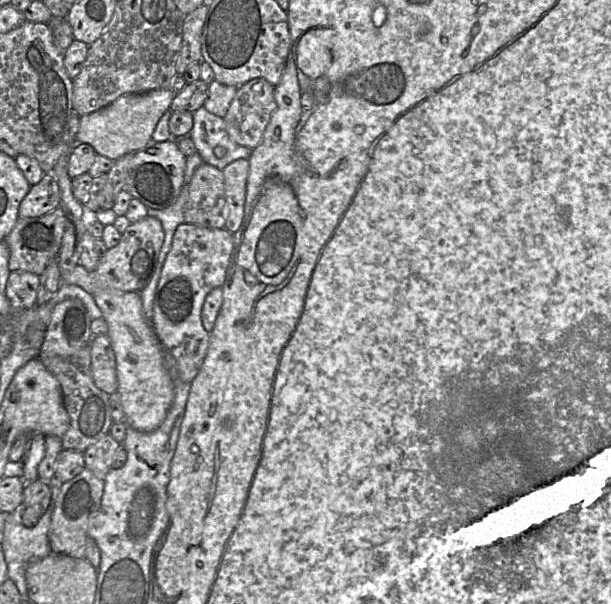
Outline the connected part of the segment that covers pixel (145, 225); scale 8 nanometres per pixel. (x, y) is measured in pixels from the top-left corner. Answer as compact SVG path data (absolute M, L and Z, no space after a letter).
M148 215L127 227L121 234L120 242L99 259L96 270L88 271L79 264L68 277L63 277L63 283L79 286L91 295L107 289L140 293L153 276L163 242L164 230L161 222Z

